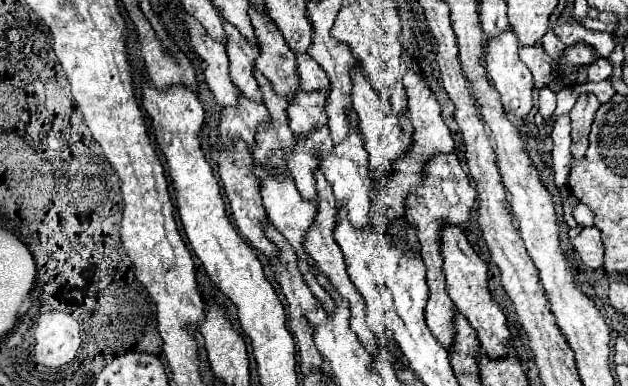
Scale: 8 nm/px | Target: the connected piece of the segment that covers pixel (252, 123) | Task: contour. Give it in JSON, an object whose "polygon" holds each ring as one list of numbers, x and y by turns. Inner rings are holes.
{"polygon":[[240,96,240,106,224,108,220,118,220,132,224,146,230,148,234,138,240,138,250,146,256,146,256,134,264,122,268,122,266,106]]}

